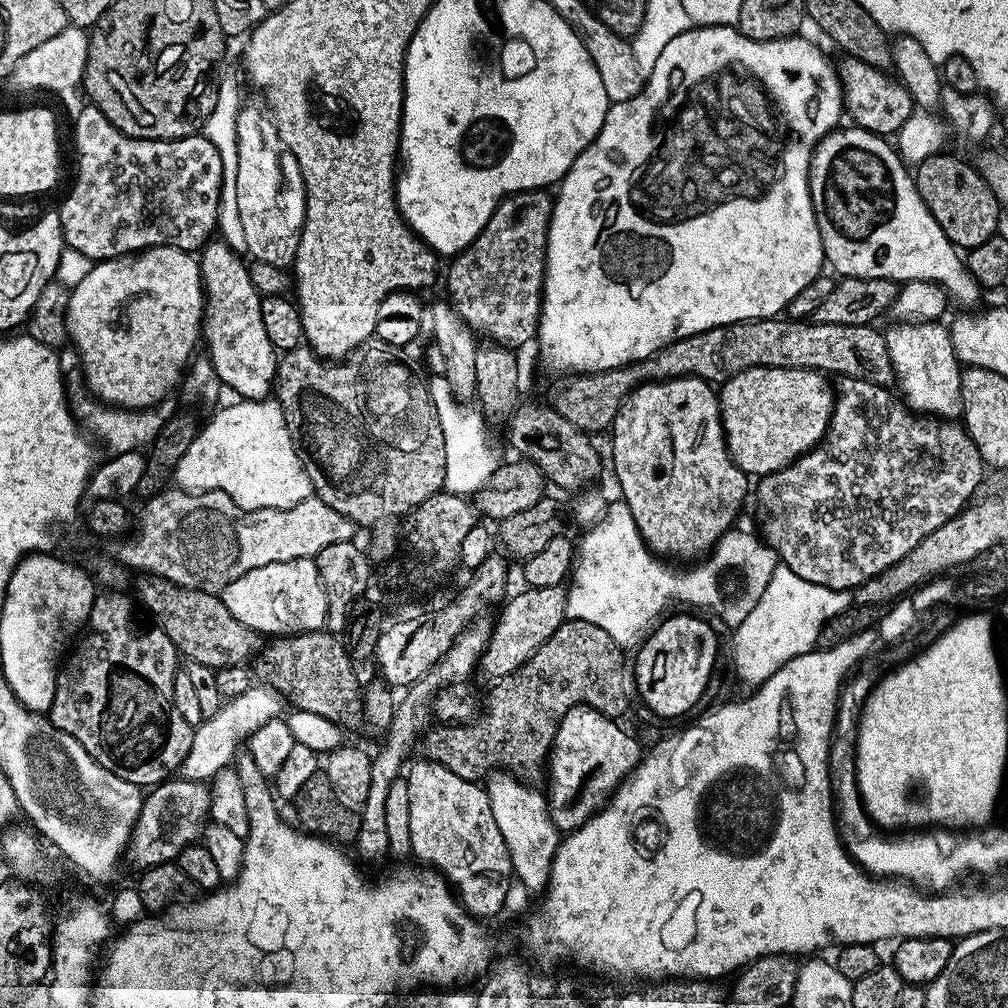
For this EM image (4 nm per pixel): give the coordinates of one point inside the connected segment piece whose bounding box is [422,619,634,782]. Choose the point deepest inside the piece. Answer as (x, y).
(579, 664)

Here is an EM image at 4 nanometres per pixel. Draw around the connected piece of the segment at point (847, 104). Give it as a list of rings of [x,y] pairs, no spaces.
[[[845,55],[843,59],[844,61],[839,61],[838,64],[838,75],[842,85],[844,112],[847,119],[849,116],[852,119],[849,121],[855,127],[865,128],[875,136],[895,137],[914,111],[910,90],[899,79],[891,76],[891,80],[887,71],[870,66],[850,55]]]

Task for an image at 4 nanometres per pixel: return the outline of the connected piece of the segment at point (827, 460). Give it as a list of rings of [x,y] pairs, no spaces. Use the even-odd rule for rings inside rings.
[[[849,376],[843,377],[837,384],[840,385],[835,385],[834,388],[832,420],[828,423],[828,432],[824,435],[824,439],[809,452],[798,457],[793,464],[783,468],[781,472],[772,472],[768,476],[759,477],[757,484],[760,485],[757,488],[755,485],[754,500],[756,496],[761,510],[768,515],[768,521],[764,524],[764,532],[762,531],[763,539],[774,549],[779,563],[783,567],[794,570],[794,574],[798,574],[798,578],[806,578],[806,582],[814,582],[818,586],[854,590],[859,584],[864,584],[870,578],[882,574],[882,570],[886,570],[902,558],[906,558],[906,554],[910,554],[910,550],[914,550],[914,546],[918,546],[918,542],[922,542],[922,538],[926,538],[926,534],[938,530],[938,526],[945,524],[951,516],[957,516],[958,513],[964,511],[966,505],[973,499],[971,496],[975,494],[976,487],[979,486],[980,479],[984,476],[986,465],[984,459],[978,454],[974,442],[968,436],[967,428],[959,423],[941,422],[936,418],[921,418],[919,415],[913,414],[895,395],[892,397],[888,393],[889,389],[883,384],[871,384]],[[923,452],[933,452],[934,455],[944,459],[944,465],[940,468],[940,477],[937,480],[924,480],[924,476],[920,472],[914,473],[913,476],[904,472]]]

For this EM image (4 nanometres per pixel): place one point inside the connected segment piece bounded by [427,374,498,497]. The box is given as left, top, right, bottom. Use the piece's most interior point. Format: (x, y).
(471, 462)

